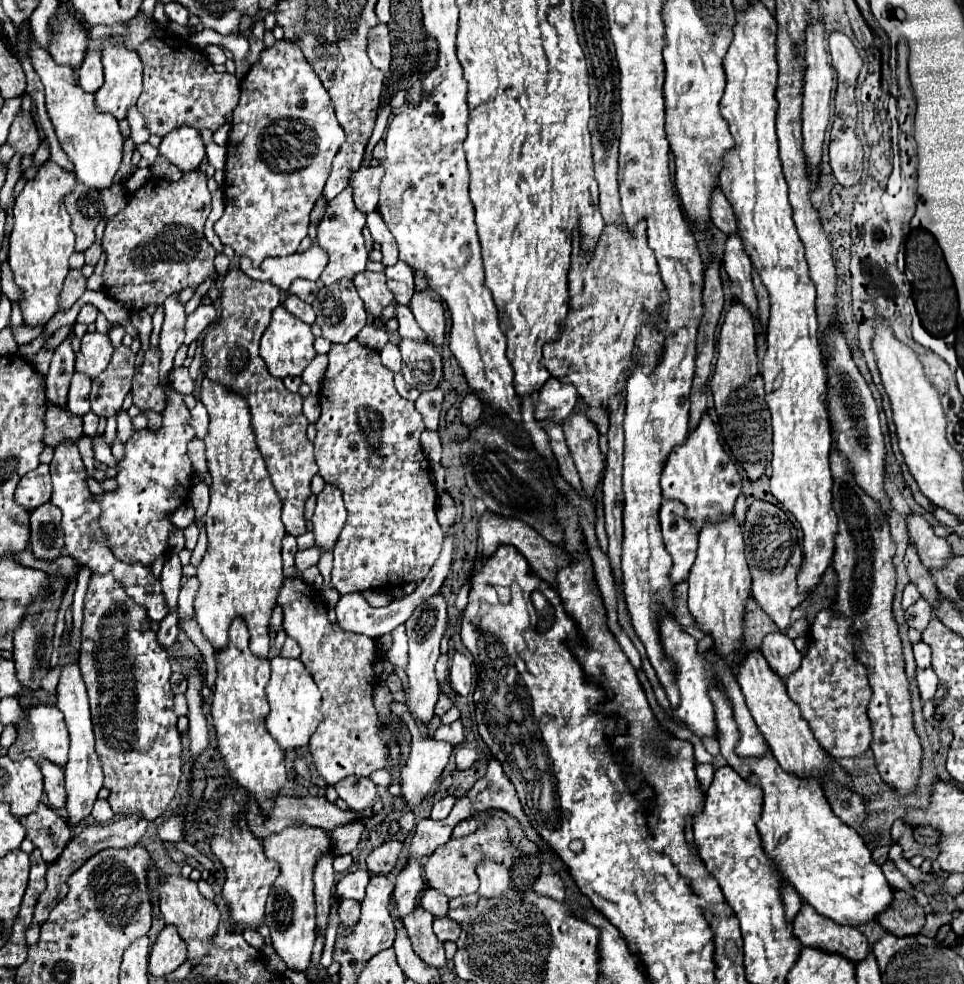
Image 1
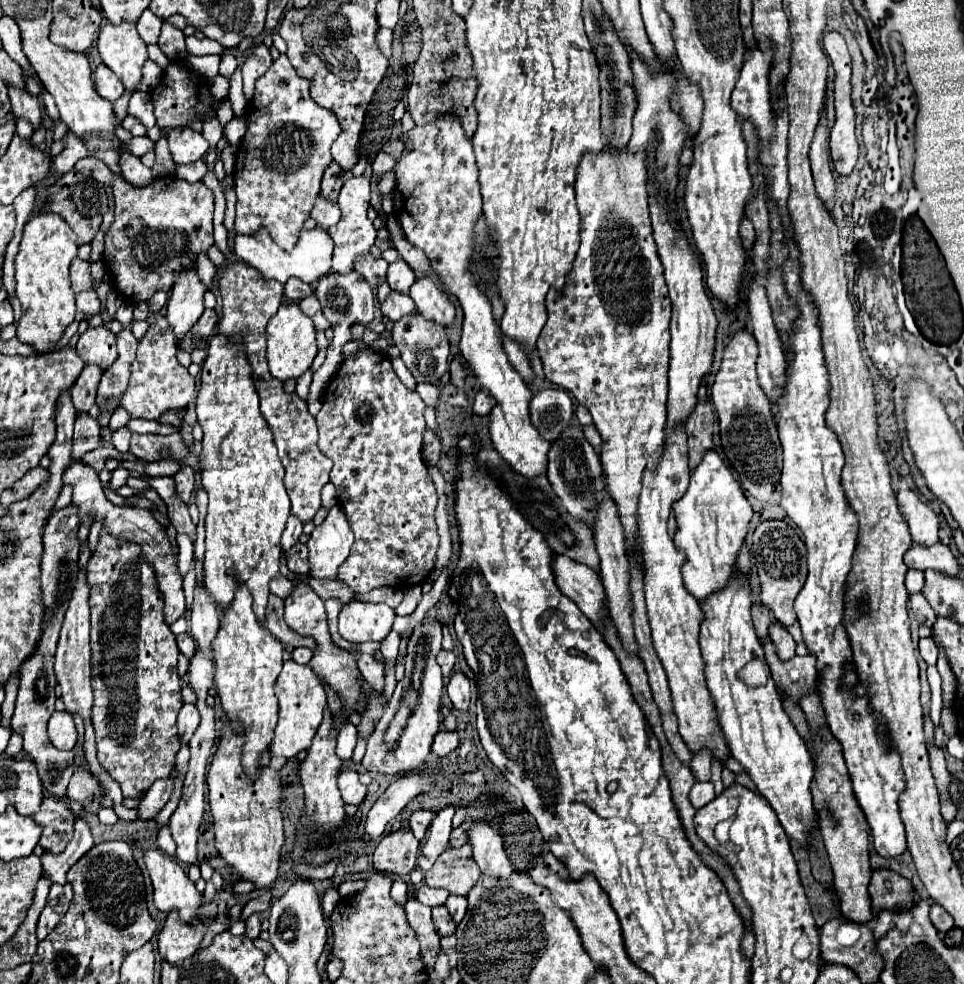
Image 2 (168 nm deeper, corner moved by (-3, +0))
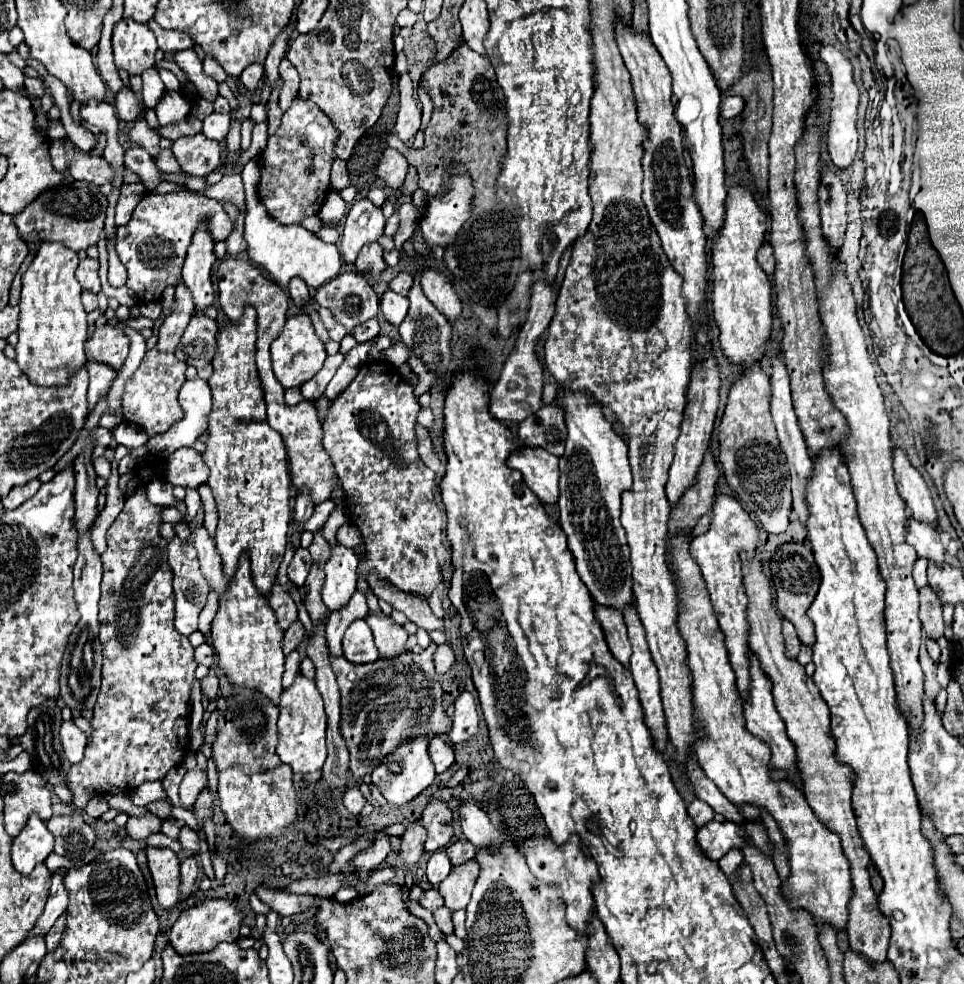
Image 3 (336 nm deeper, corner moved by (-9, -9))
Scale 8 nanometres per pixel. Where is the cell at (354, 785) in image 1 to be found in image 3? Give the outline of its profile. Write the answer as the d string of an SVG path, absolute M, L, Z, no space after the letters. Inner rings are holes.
M355 786L355 788L349 788L345 794L343 794L343 804L345 808L351 812L351 814L361 814L363 806L365 806L365 796L361 794L361 790Z

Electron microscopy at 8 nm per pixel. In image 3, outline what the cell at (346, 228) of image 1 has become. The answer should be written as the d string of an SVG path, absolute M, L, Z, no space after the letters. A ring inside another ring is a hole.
M367 198L357 200L345 218L343 236L339 240L341 258L345 264L351 266L365 244L377 242L383 236L383 228L385 218L381 214L381 208L373 206L373 202Z

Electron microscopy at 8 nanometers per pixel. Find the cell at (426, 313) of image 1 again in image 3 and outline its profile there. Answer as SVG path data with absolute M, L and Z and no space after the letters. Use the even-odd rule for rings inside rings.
M425 270L421 274L421 288L429 302L447 316L447 320L455 320L461 314L461 302L455 294L449 278L443 272Z

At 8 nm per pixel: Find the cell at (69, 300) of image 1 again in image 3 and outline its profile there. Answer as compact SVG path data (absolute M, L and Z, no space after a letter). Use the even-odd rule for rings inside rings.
M85 258L79 262L79 268L77 268L77 280L81 284L83 290L89 290L93 294L99 294L101 292L101 282L99 282L99 260L91 260L91 258Z

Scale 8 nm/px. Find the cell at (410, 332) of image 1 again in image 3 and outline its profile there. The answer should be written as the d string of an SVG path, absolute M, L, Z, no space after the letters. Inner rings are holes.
M387 290L381 298L381 312L385 316L385 320L393 326L399 326L403 322L403 318L407 316L409 310L409 300L405 296L395 294L393 290Z

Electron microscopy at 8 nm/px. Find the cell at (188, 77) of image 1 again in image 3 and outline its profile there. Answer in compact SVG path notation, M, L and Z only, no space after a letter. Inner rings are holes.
M165 92L163 100L159 100L159 104L155 106L159 124L167 126L187 118L191 112L191 106L193 106L193 100L185 92Z

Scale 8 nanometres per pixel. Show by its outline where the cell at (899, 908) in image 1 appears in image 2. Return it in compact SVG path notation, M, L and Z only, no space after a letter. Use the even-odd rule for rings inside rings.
M875 869L869 883L869 893L873 901L873 913L885 909L897 911L911 905L911 895L915 893L915 887L911 885L911 881L891 869Z

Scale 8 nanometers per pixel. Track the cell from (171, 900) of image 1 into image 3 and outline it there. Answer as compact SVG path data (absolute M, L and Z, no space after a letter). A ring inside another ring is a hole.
M147 848L147 862L155 882L155 892L161 908L173 910L181 904L181 874L179 858L171 848Z

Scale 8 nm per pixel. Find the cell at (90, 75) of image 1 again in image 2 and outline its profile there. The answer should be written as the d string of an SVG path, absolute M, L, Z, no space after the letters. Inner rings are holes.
M99 65L93 73L93 79L95 79L95 87L97 87L97 93L103 97L103 99L109 99L109 101L117 101L123 93L125 93L125 87L121 83L121 79L105 65Z

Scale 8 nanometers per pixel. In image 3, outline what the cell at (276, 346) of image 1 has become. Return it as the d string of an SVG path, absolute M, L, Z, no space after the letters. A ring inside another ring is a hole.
M297 314L297 316L287 318L283 332L271 344L273 372L275 372L277 380L283 384L283 388L295 388L295 386L301 386L303 382L307 382L309 378L313 378L321 370L325 358L327 358L325 346L315 336L313 322L307 314Z

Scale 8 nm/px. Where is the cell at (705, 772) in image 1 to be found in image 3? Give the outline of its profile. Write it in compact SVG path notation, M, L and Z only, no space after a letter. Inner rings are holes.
M697 798L687 806L687 812L689 812L689 816L693 818L693 822L695 822L697 828L701 828L703 824L711 822L711 820L713 820L713 814L715 814L707 802L697 800Z

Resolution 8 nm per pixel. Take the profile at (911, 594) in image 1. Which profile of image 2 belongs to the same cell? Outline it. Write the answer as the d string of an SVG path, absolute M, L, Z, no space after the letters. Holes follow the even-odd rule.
M909 569L907 571L907 577L905 577L905 585L907 585L907 591L909 593L919 593L921 587L923 587L923 571L917 571L917 569Z

